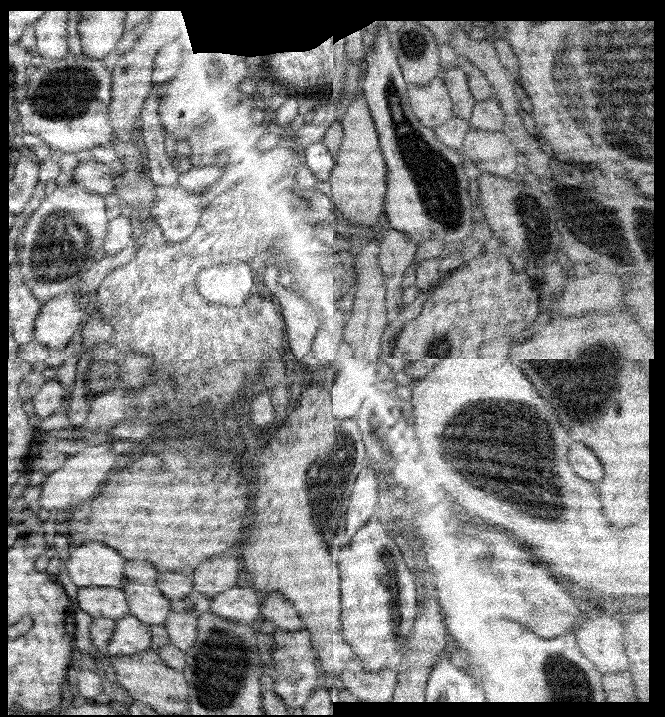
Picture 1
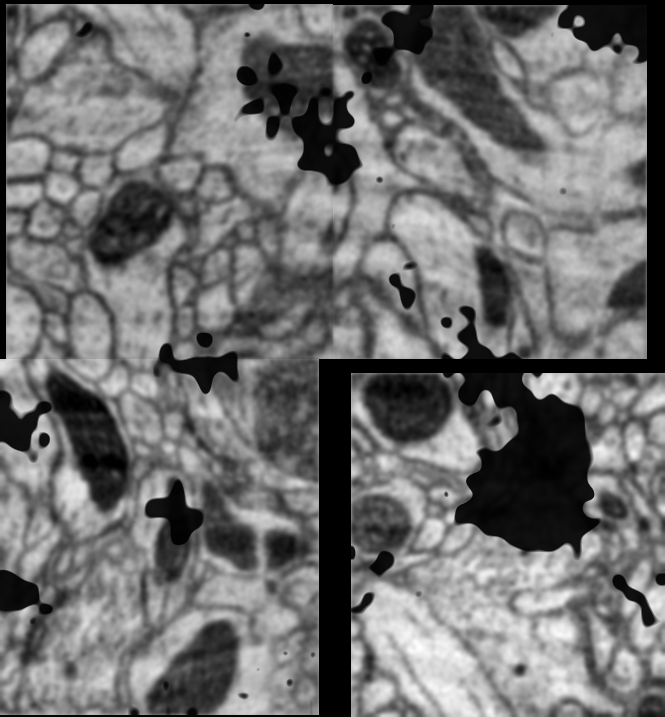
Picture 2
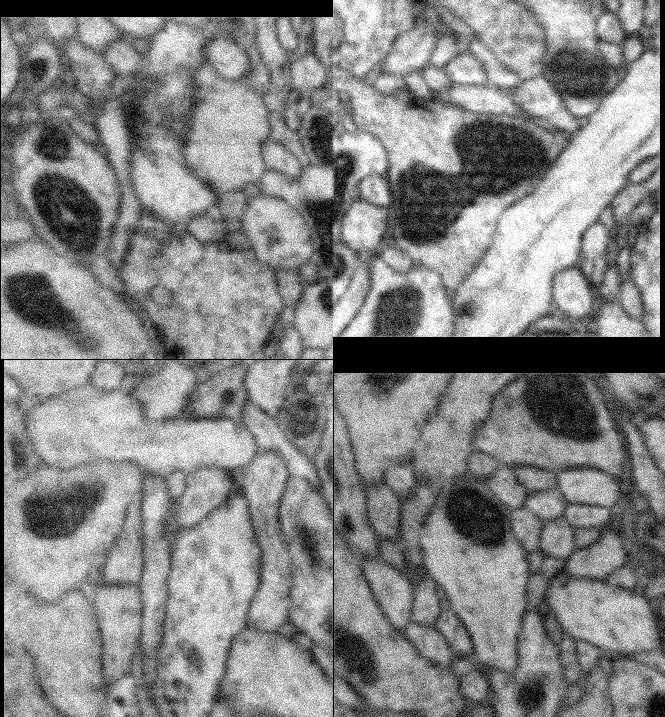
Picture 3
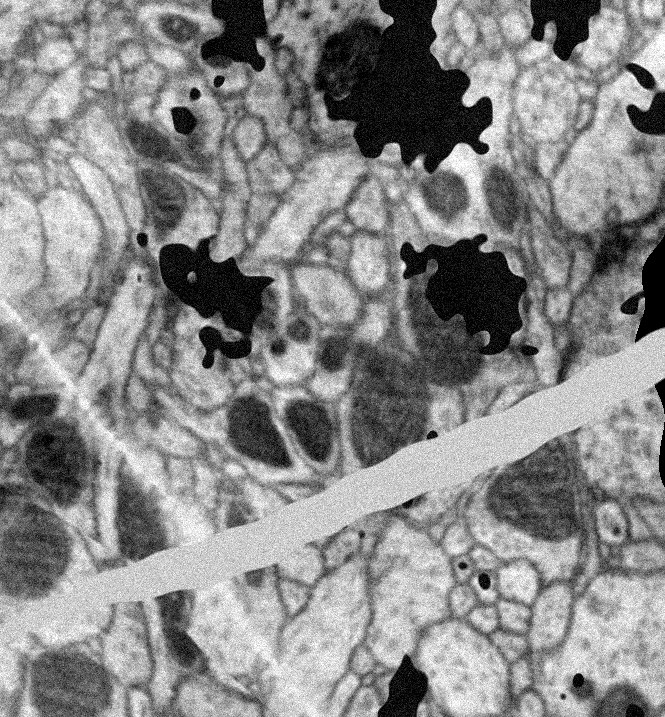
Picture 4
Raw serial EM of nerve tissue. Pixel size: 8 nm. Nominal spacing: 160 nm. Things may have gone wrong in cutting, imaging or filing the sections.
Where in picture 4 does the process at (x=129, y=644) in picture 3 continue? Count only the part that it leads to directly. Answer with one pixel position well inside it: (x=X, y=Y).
(x=128, y=654)

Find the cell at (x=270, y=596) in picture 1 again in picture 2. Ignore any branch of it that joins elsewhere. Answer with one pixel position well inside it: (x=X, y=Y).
(x=209, y=188)

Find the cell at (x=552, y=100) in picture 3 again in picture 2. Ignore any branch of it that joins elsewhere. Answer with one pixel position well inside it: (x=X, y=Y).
(x=430, y=534)

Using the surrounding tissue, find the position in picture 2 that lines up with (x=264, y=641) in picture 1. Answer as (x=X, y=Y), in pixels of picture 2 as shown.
(x=177, y=212)

